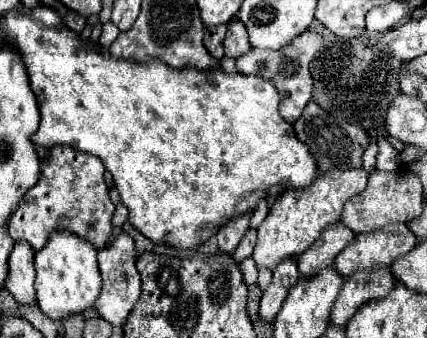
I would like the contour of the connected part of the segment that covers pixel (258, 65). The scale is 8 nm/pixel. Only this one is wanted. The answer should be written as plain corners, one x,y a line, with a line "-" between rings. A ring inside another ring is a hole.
303,32
299,38
295,38
295,42
291,42
291,46
285,46
283,50
255,50
251,48
243,58
237,58
237,70
241,74
255,74
261,76
265,80
271,80
281,96
281,114
287,122
295,122
295,118
299,118
299,114
303,112
305,104
311,100
311,88
313,88
313,80
311,80
311,60
315,58
315,54
321,50
323,46
323,38
317,32

